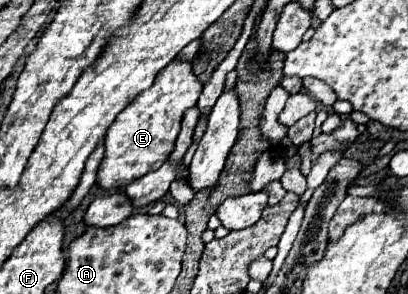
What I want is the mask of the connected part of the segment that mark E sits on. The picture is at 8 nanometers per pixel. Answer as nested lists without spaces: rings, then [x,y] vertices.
[[[174,61],[162,69],[154,85],[142,91],[110,125],[106,133],[106,153],[98,167],[96,183],[102,189],[126,187],[134,179],[162,167],[174,151],[184,111],[196,105],[200,93],[202,83],[198,83],[198,77],[190,73],[190,63]]]

